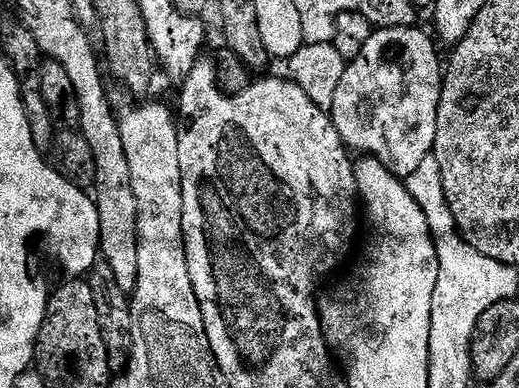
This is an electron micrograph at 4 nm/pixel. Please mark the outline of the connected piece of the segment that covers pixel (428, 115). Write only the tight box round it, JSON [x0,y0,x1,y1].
[328,51,442,179]

